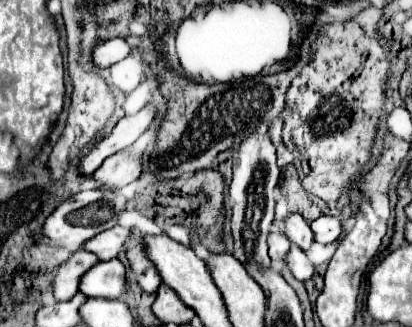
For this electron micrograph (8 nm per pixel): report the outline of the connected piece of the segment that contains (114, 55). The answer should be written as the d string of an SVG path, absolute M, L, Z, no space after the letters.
M126 37L108 39L108 41L100 43L94 49L94 63L98 67L110 67L110 65L122 61L124 57L128 57L134 47L136 47L136 41L134 39L126 39Z

